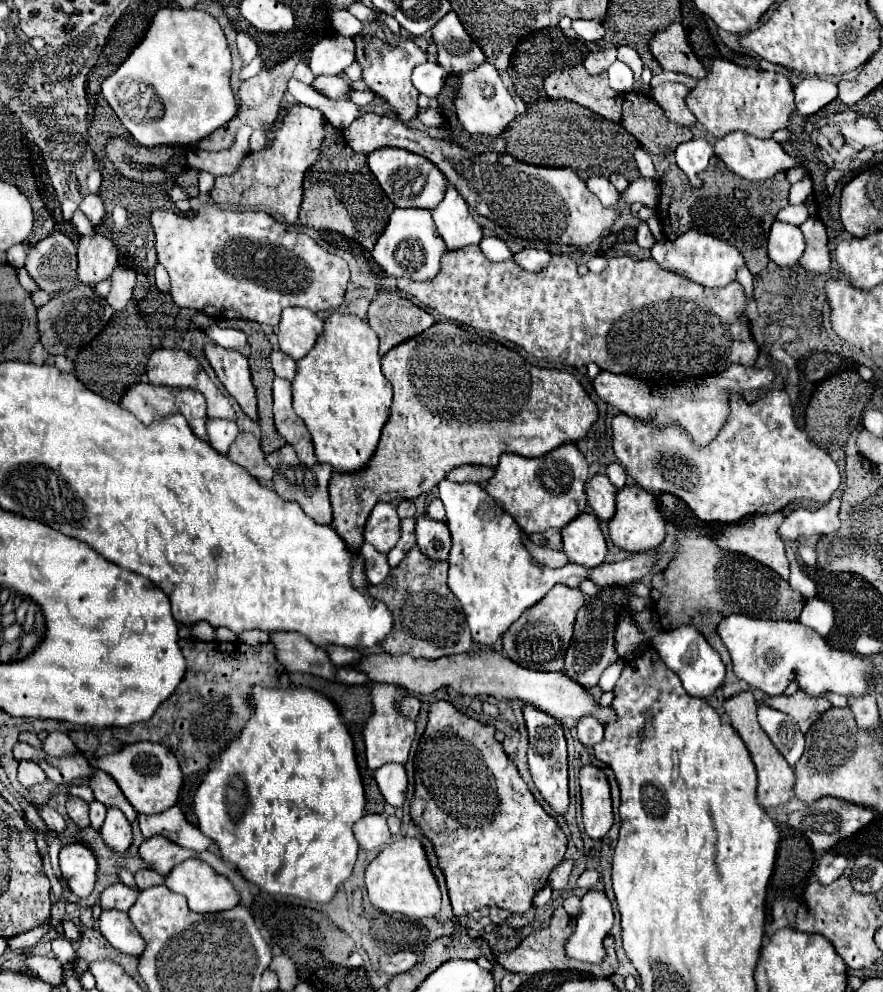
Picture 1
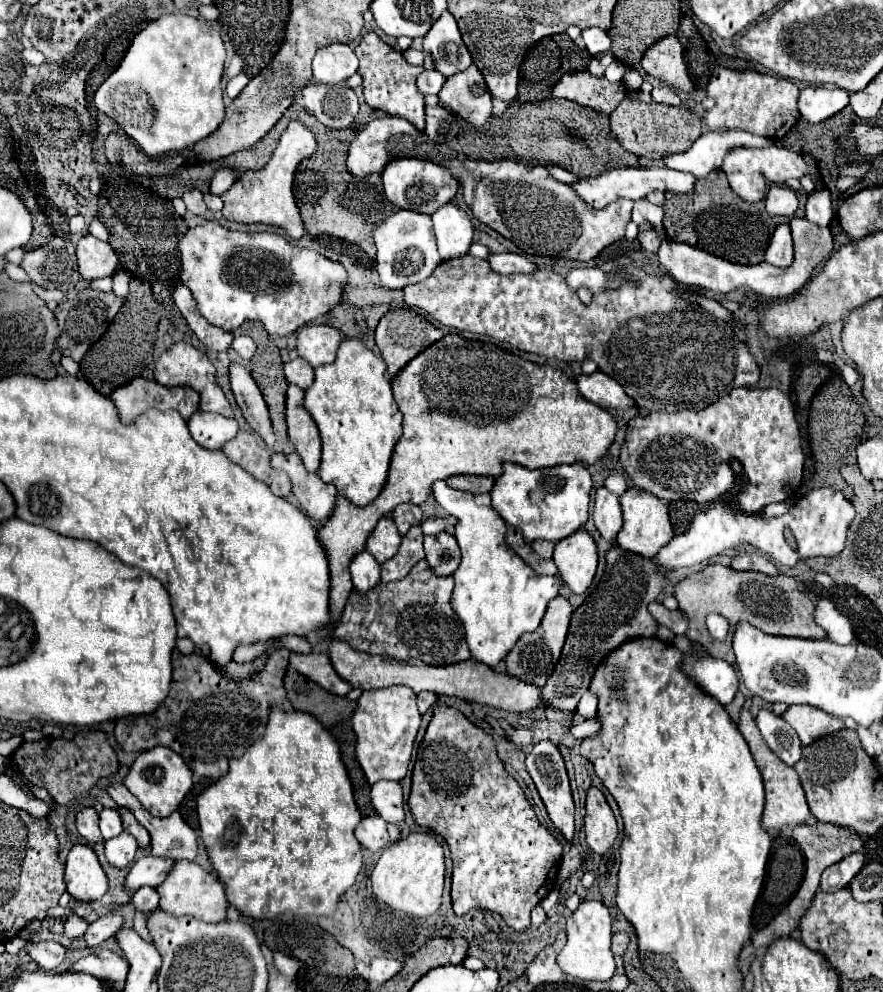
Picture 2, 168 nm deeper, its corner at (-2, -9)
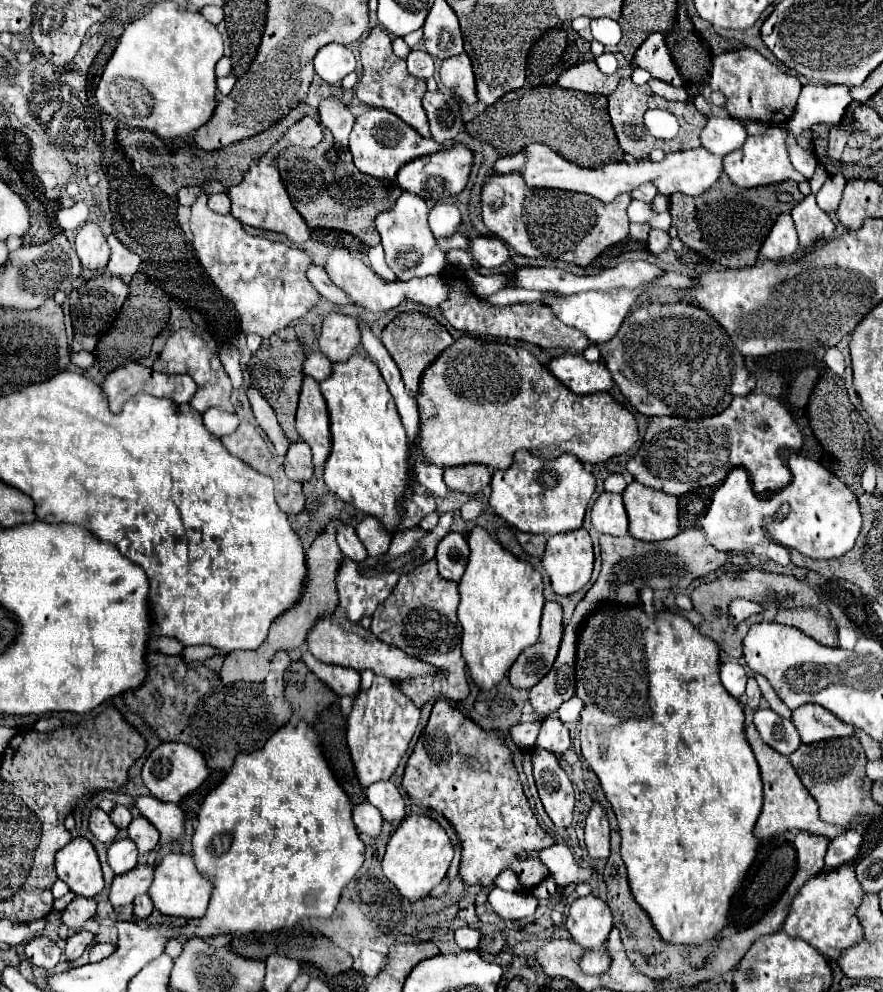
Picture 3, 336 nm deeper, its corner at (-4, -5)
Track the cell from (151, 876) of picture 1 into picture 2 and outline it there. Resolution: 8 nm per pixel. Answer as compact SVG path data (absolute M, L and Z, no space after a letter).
M142 887L142 889L138 889L134 895L132 895L132 899L130 899L130 903L134 905L134 909L138 909L138 911L142 911L142 913L150 913L150 911L154 911L156 907L158 907L158 893L156 893L156 889L152 889L152 887Z

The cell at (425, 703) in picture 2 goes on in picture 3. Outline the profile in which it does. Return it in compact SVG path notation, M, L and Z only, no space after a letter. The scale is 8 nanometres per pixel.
M426 561L416 567L412 573L406 573L398 579L396 587L384 603L372 615L370 631L384 643L402 649L408 655L416 655L422 661L438 667L438 672L422 679L412 679L400 683L398 687L408 693L408 697L418 705L426 705L433 698L447 698L460 701L468 697L466 681L466 661L460 651L462 643L462 625L456 617L458 607L458 585L440 577L436 561Z

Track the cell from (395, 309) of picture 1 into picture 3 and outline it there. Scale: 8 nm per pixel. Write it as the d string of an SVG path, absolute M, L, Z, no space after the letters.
M406 311L400 313L398 317L394 317L382 331L382 343L388 349L388 353L392 355L392 359L396 361L404 385L410 393L416 393L418 389L418 381L420 381L420 373L430 365L430 361L440 355L444 351L444 347L454 343L454 337L446 331L444 325L440 325L436 319L424 315L424 313L416 313L416 311Z

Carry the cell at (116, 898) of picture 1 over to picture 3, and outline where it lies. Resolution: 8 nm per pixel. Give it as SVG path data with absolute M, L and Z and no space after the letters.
M76 931L74 935L70 935L68 937L68 945L66 945L66 957L68 957L68 961L70 963L76 961L84 953L86 947L92 947L94 937L96 935L90 933L90 931Z

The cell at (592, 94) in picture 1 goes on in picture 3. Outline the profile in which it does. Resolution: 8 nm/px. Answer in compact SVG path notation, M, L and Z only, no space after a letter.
M586 61L564 71L558 79L558 85L564 89L576 89L582 93L610 95L618 87L622 77L630 77L626 67L618 69L614 75L604 75L594 61Z

